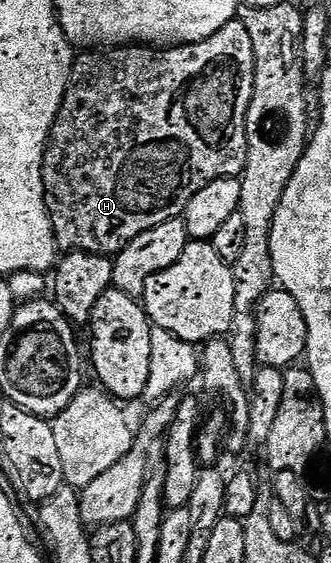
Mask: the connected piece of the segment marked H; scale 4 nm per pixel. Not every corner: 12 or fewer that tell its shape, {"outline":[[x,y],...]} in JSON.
{"outline":[[245,22],[74,57],[43,155],[64,253],[242,177]]}

